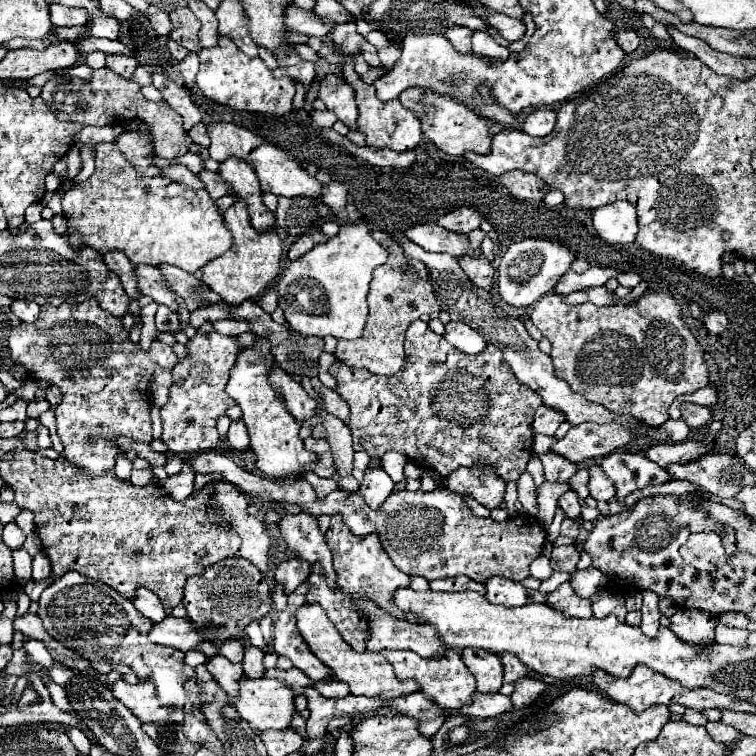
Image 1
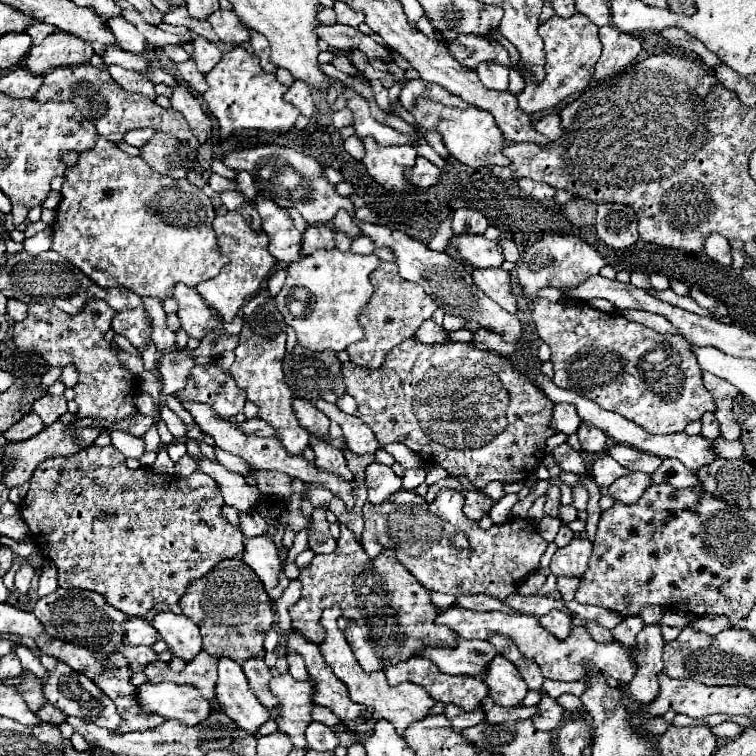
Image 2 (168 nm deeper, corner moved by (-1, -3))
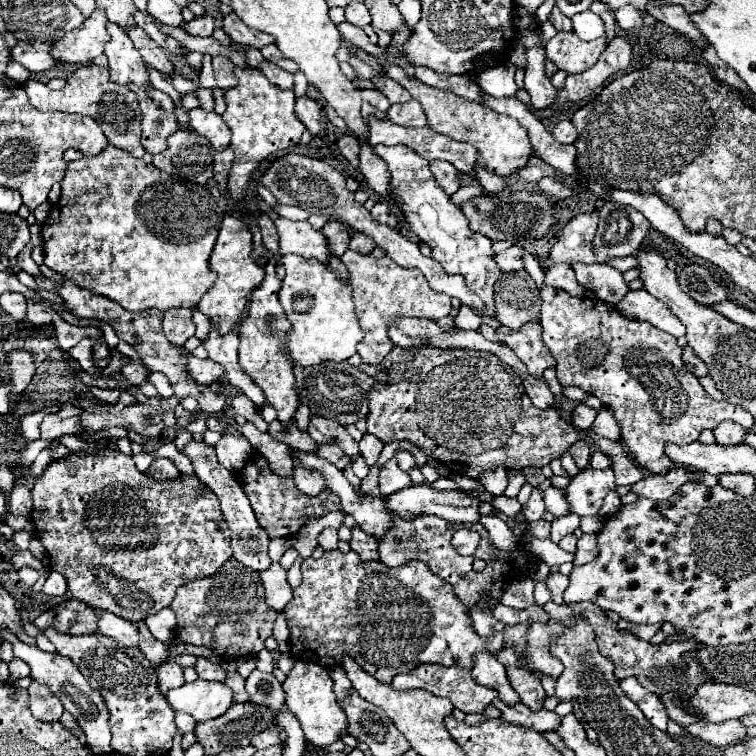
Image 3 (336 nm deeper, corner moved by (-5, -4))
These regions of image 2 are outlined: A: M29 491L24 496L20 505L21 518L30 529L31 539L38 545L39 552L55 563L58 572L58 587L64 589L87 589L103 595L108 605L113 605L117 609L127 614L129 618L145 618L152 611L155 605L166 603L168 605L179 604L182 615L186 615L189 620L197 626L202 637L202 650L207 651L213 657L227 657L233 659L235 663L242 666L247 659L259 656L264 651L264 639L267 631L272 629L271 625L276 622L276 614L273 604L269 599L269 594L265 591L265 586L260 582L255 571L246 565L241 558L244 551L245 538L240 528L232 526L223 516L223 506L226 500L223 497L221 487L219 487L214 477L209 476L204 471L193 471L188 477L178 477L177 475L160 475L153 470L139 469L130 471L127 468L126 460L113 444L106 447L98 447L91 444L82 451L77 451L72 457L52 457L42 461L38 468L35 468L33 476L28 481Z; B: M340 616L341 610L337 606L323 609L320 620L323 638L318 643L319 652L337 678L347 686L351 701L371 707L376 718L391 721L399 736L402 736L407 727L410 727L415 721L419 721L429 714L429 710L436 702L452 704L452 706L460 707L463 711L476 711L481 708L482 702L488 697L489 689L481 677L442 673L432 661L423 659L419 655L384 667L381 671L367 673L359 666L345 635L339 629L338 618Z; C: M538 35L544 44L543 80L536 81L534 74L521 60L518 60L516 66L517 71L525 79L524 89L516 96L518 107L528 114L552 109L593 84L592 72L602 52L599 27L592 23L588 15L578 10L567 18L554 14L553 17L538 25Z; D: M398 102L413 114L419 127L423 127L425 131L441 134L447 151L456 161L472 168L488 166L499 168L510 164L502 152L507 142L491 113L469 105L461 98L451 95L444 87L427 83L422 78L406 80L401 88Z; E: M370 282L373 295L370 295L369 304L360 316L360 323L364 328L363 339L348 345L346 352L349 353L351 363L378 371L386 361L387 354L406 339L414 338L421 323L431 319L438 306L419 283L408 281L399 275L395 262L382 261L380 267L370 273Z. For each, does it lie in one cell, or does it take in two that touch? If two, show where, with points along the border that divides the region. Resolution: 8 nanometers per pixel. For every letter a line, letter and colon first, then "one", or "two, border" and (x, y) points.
A: two, border (240, 556), (224, 558), (204, 574), (195, 578), (186, 587), (178, 603)
B: two, border (382, 669), (386, 680), (392, 685), (403, 681), (416, 683), (435, 702)
C: one
D: one
E: one

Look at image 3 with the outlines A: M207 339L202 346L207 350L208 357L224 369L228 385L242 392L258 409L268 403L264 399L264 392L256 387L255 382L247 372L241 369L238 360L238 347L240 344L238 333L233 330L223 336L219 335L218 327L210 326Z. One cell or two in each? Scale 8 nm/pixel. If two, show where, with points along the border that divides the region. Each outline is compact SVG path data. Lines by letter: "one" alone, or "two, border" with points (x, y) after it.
A: one

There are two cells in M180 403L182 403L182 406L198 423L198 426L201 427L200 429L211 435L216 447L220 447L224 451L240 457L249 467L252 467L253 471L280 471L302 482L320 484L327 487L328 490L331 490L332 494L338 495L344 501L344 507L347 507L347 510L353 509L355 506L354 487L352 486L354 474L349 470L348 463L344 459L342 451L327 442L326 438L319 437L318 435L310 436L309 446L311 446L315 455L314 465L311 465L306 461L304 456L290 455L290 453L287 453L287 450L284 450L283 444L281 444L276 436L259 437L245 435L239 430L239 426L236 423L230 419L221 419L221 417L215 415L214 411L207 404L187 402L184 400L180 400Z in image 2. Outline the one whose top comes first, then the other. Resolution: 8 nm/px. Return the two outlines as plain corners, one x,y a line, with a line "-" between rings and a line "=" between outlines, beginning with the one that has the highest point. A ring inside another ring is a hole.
180,400
182,406
190,413
193,419
198,423
200,429
211,435
211,438
215,441
215,446
228,451
229,453
240,457
254,470
271,470
280,471
291,475
294,479
301,480
302,482
316,483
328,490
332,491
332,494
338,495
340,499
344,501
344,507
347,510
353,509
355,506
355,497
353,494
354,487
352,482
347,482
340,477
340,475
332,474
331,472
318,471
314,465
308,463
304,456
290,455
287,450
284,450
283,444
276,438
272,437
259,437
255,435
245,435
239,430
239,426
232,422
230,419
221,419
218,415
215,415
211,407
203,403
193,403
=
318,435
310,436
309,446
314,451
314,467
318,471
331,472
340,475
344,481
352,482
354,474
349,470
341,450

